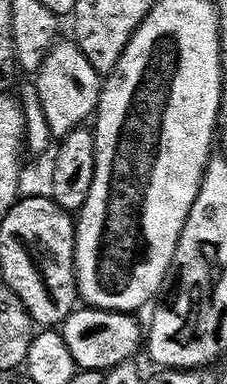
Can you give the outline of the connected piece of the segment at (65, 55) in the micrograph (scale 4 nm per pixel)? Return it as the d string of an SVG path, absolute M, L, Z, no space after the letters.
M62 40L52 47L32 83L39 94L48 128L54 136L71 134L85 123L82 121L86 117L87 121L98 109L100 75L73 41Z

